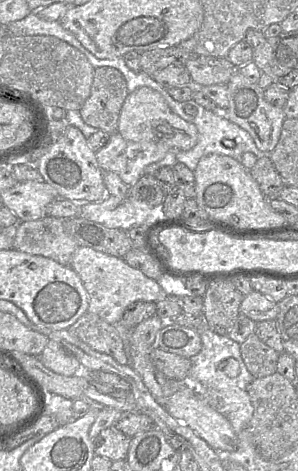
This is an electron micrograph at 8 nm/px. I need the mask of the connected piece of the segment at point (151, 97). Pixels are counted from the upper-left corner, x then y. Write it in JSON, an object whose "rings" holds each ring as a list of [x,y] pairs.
{"rings":[[[146,86],[128,93],[120,111],[117,132],[128,141],[164,142],[173,150],[189,150],[198,140],[196,126],[175,114],[160,93]]]}

